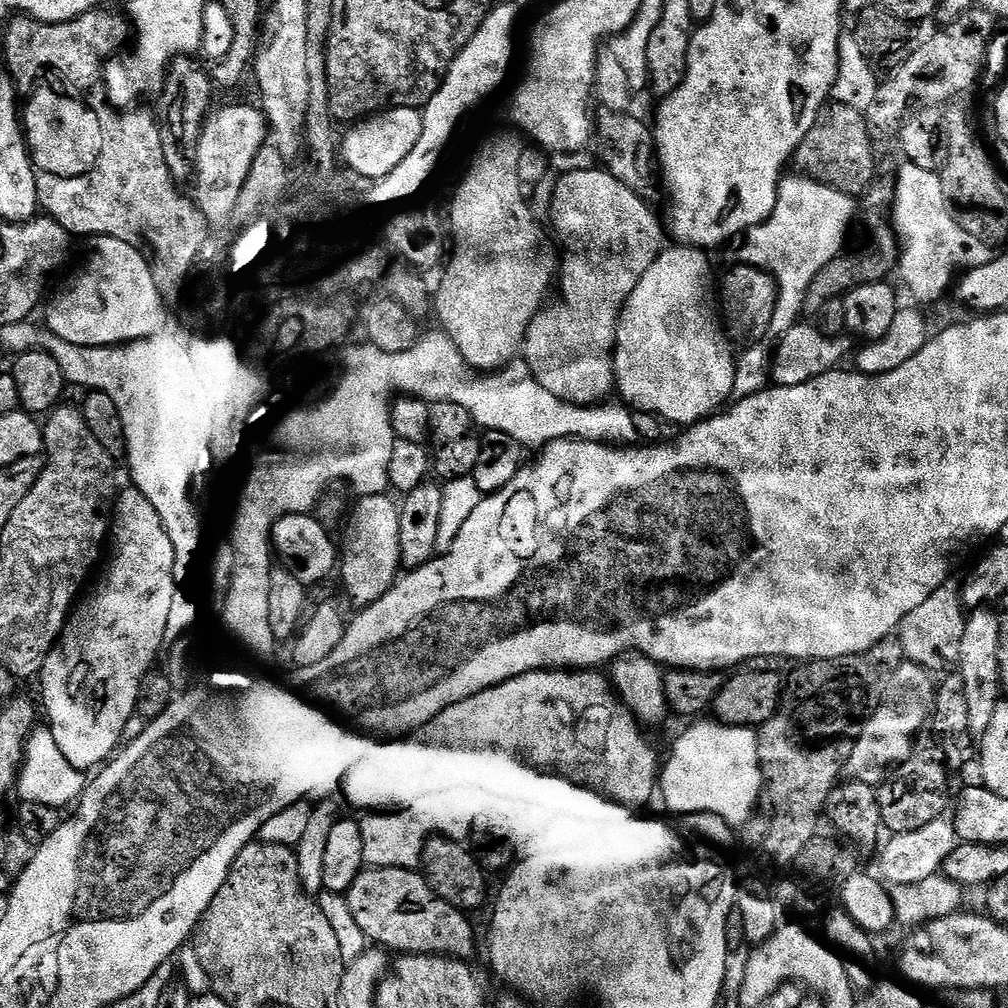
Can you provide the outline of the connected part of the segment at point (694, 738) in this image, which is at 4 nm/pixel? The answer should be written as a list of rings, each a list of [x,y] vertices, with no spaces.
[[[717,720],[697,721],[686,729],[674,742],[672,750],[661,767],[658,789],[664,794],[665,809],[676,816],[711,815],[722,818],[734,830],[743,828],[754,814],[755,804],[763,793],[764,776],[761,774],[760,759],[757,754],[758,734],[755,729],[731,727]]]

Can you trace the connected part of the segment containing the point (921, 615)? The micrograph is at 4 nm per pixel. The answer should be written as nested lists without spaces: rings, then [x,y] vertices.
[[[945,586],[934,590],[922,606],[910,610],[898,629],[898,639],[905,657],[911,663],[929,670],[944,668],[947,664],[955,665],[958,661],[958,650],[962,650],[962,630],[966,619],[966,607],[961,593]]]

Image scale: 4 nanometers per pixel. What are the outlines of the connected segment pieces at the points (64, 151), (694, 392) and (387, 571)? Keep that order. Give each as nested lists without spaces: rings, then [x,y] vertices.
[[[43,86],[31,89],[29,96],[32,97],[22,104],[22,129],[32,167],[48,168],[48,172],[60,172],[60,176],[84,172],[84,168],[92,164],[92,156],[96,156],[96,144],[100,144],[100,128],[96,128],[96,120],[92,120],[92,111],[84,112],[88,104]]]
[[[668,246],[661,252],[660,257],[642,274],[642,282],[634,286],[634,294],[626,302],[626,306],[620,315],[620,321],[616,327],[616,386],[615,391],[620,392],[619,399],[638,412],[649,412],[659,416],[661,420],[673,426],[691,426],[707,420],[709,416],[719,413],[733,399],[732,391],[736,381],[737,353],[732,353],[733,345],[722,327],[721,317],[718,315],[717,305],[714,303],[714,280],[712,284],[712,264],[708,261],[709,253],[702,248],[690,248],[687,246]]]
[[[391,495],[362,496],[355,502],[356,509],[347,517],[348,533],[342,540],[342,555],[338,560],[338,576],[344,579],[344,592],[356,606],[367,606],[385,596],[401,575],[400,567],[400,504],[391,500]]]

